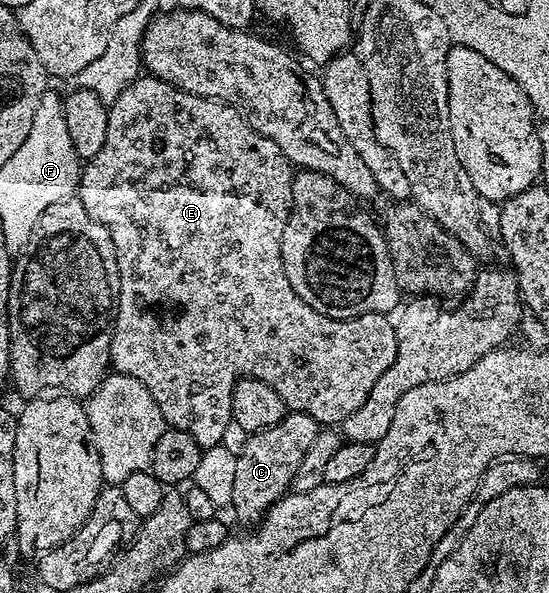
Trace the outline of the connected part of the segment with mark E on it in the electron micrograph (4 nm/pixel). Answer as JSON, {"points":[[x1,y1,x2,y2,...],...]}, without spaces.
{"points":[[152,75,134,78,122,93,112,100,108,111,107,139,103,139,103,147,94,157,84,162,75,196,83,203,83,207,87,207,87,215,91,215,95,223,103,223,115,247,117,307,113,319,113,338,109,344,112,368,118,373,139,379,139,383,143,383,143,387,151,391,151,399,159,403,159,411,166,426,187,431,187,435,191,435,191,439,195,439,195,443,199,443,202,450,221,444,223,431,233,419,233,388,243,377,254,377,267,383,267,387,274,389,283,399,286,410,311,415,311,419,315,419,321,427,340,426,341,422,347,419,347,415,363,407,367,395,371,395,371,387,375,387,375,383,379,383,379,378,383,376,383,371,387,371,387,367,395,363,395,324,383,313,359,315,346,321,331,319,315,311,307,303,303,303,299,295,295,295,283,271,281,258,281,236,289,218,295,169,283,155,281,148,271,143,271,139,259,135,259,131,251,128,230,105,191,95]]}

